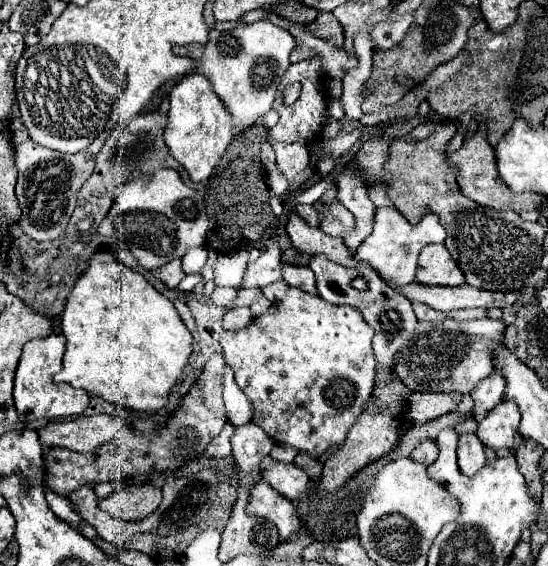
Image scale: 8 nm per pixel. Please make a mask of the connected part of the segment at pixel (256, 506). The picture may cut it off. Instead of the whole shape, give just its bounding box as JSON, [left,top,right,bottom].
[248,474,300,540]

